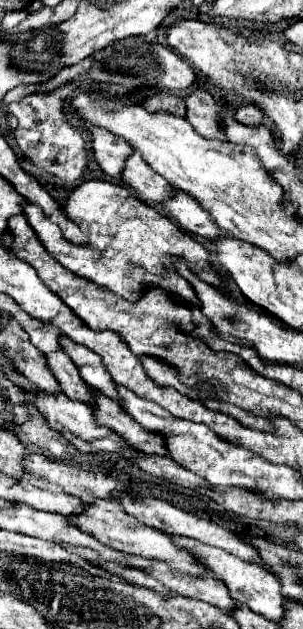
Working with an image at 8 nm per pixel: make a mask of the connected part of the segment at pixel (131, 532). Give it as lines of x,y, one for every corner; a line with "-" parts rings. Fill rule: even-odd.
98,499
94,503
84,503
84,511
66,515
66,521
76,525
82,533
88,533
94,539
98,539
100,543
104,543
112,549
118,549
122,553
140,555
146,559
160,559
160,561
166,561
172,569
178,569
178,571
184,571
190,575
206,573
206,569
200,563
196,563
196,559
192,559
192,555
188,555
188,551
178,549
168,539
166,533
162,533
154,527
148,527
148,525
142,525
136,519
130,519
130,515
124,515
124,511
120,511
120,507
116,507
116,503
112,503
112,499

